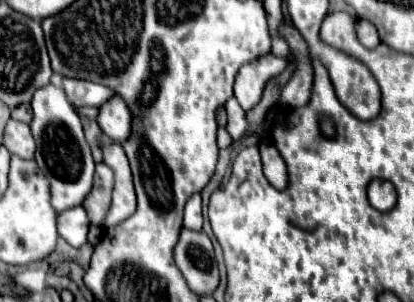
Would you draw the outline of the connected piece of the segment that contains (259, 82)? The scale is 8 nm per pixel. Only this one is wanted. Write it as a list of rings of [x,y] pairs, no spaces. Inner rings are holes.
[[[269,53],[265,57],[259,57],[259,59],[243,65],[241,71],[235,77],[235,87],[233,87],[239,105],[245,111],[253,109],[259,103],[265,85],[273,77],[277,77],[285,67],[287,67],[287,61],[275,57],[273,53]]]

